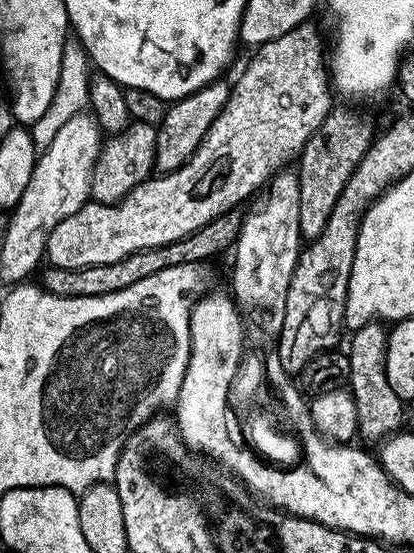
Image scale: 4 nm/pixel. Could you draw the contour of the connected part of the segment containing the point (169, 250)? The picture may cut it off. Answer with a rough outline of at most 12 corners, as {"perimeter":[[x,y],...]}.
{"perimeter":[[231,211],[164,247],[120,263],[47,268],[41,284],[56,297],[124,291],[156,271],[231,248],[243,214]]}

